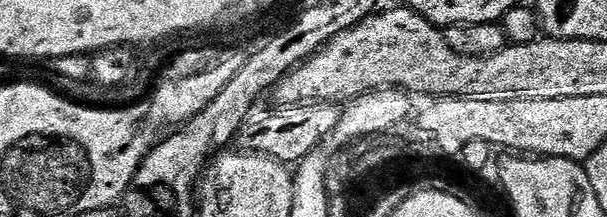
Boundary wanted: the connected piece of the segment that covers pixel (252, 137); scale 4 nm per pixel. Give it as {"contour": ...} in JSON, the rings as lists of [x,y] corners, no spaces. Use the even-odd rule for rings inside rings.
{"contour":[[[314,100],[311,104],[285,104],[279,107],[256,107],[245,118],[237,140],[244,149],[264,152],[291,166],[304,160],[320,147],[323,139],[330,137],[343,113],[342,107],[333,100]]]}

